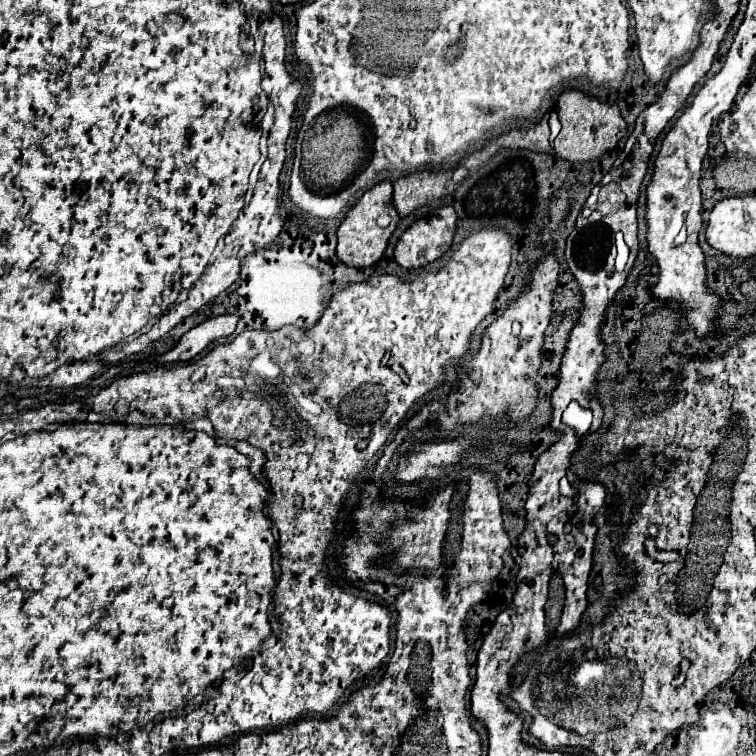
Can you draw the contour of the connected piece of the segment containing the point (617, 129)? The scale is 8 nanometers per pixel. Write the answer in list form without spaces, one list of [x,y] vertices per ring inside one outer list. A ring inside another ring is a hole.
[[[572,88],[564,90],[556,98],[554,112],[562,122],[562,132],[554,140],[554,152],[568,162],[594,160],[604,152],[608,152],[610,148],[614,148],[618,140],[626,134],[626,122],[620,116],[620,110],[616,106],[606,106],[598,98],[590,98],[580,90],[572,90]]]

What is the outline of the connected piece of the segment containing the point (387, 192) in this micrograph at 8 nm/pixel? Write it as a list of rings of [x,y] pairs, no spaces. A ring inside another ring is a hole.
[[[376,184],[370,190],[366,190],[360,200],[348,210],[348,214],[344,216],[344,220],[338,226],[338,258],[346,264],[346,266],[354,266],[354,268],[364,268],[364,266],[372,266],[374,262],[378,262],[388,246],[388,238],[392,236],[392,232],[396,230],[398,224],[398,212],[392,204],[392,184]],[[380,214],[390,214],[392,222],[386,228],[378,226],[378,216]]]

